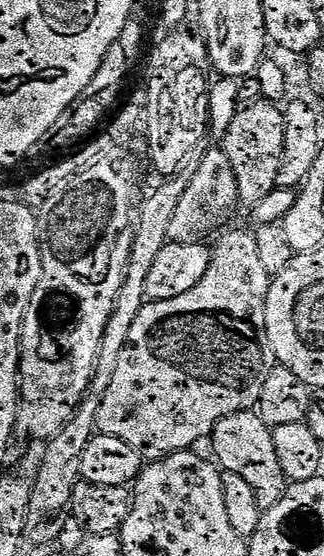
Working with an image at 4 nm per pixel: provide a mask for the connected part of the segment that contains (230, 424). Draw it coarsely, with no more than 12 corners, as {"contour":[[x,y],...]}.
{"contour":[[255,411],[222,418],[211,455],[256,491],[261,509],[284,497],[272,429]]}

